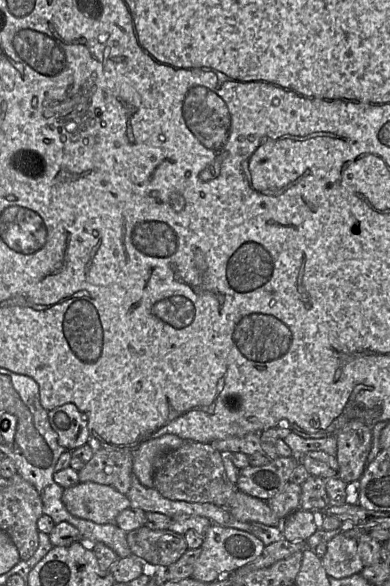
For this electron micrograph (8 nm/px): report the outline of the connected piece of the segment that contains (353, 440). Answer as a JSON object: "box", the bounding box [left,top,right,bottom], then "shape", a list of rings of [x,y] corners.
{"box":[336,420,372,483],"shape":[[[360,420],[346,423],[336,433],[339,475],[345,483],[359,481],[372,446],[372,428]]]}

